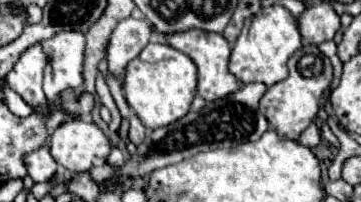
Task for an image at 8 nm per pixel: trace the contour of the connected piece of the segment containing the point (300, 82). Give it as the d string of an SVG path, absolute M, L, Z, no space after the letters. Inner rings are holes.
M299 49L291 59L287 62L289 74L287 79L271 85L267 89L267 93L261 99L261 111L265 113L265 117L269 119L269 125L283 137L283 139L297 139L297 135L301 135L301 131L305 131L305 127L309 127L309 123L313 123L317 111L319 111L319 101L323 91L331 85L331 75L313 75L313 77L303 77L301 69L299 69L299 61L301 57L305 57L307 51Z

